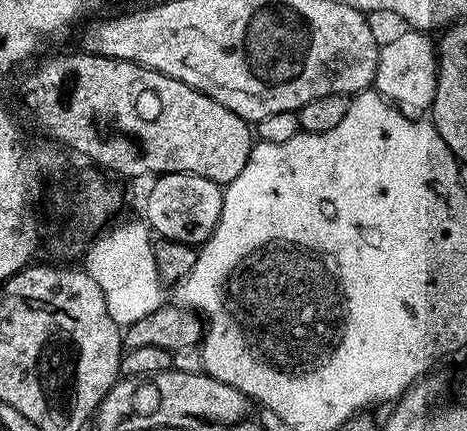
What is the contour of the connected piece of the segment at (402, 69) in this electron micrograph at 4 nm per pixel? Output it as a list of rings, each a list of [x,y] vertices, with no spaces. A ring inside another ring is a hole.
[[[408,28],[407,33],[399,33],[392,41],[383,41],[379,47],[377,71],[373,82],[374,92],[386,97],[392,105],[404,110],[427,109],[435,104],[435,88],[439,78],[437,45],[430,41],[426,32]]]

